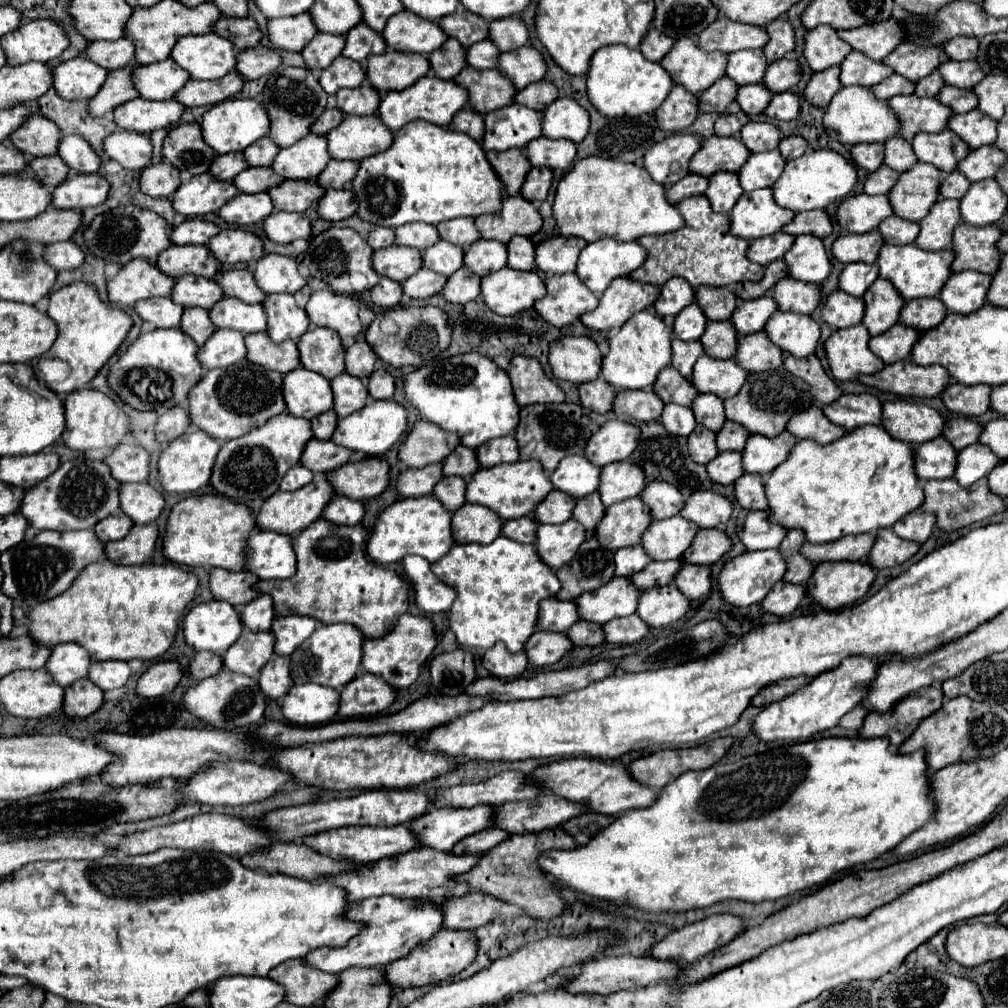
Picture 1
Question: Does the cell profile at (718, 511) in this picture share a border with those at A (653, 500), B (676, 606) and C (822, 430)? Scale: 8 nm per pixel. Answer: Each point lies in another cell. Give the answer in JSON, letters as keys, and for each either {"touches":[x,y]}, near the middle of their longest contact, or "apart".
{"A":{"touches":[682,506]},"B":"apart","C":"apart"}

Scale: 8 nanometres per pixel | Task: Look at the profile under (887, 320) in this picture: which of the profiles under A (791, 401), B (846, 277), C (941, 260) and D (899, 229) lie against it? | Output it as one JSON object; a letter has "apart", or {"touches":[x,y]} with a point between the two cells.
{"A":"apart","B":{"touches":[870,285]},"C":{"touches":[893,286]},"D":"apart"}

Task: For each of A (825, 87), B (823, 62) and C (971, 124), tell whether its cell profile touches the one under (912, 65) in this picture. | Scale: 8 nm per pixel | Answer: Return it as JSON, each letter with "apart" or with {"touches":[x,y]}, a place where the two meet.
{"A":"apart","B":"apart","C":"apart"}

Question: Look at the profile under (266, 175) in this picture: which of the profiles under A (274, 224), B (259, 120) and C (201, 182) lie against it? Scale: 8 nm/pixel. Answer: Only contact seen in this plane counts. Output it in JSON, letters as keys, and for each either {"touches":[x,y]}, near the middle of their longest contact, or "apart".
{"A":"apart","B":"apart","C":{"touches":[235,186]}}

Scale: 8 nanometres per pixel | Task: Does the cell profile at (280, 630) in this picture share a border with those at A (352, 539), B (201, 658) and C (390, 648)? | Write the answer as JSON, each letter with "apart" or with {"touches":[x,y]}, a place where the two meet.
{"A":{"touches":[300,615]},"B":"apart","C":"apart"}

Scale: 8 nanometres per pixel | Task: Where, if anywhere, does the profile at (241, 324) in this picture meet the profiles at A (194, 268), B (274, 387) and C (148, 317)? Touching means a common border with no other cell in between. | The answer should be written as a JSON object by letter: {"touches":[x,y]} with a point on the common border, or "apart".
{"A":"apart","B":"apart","C":"apart"}

